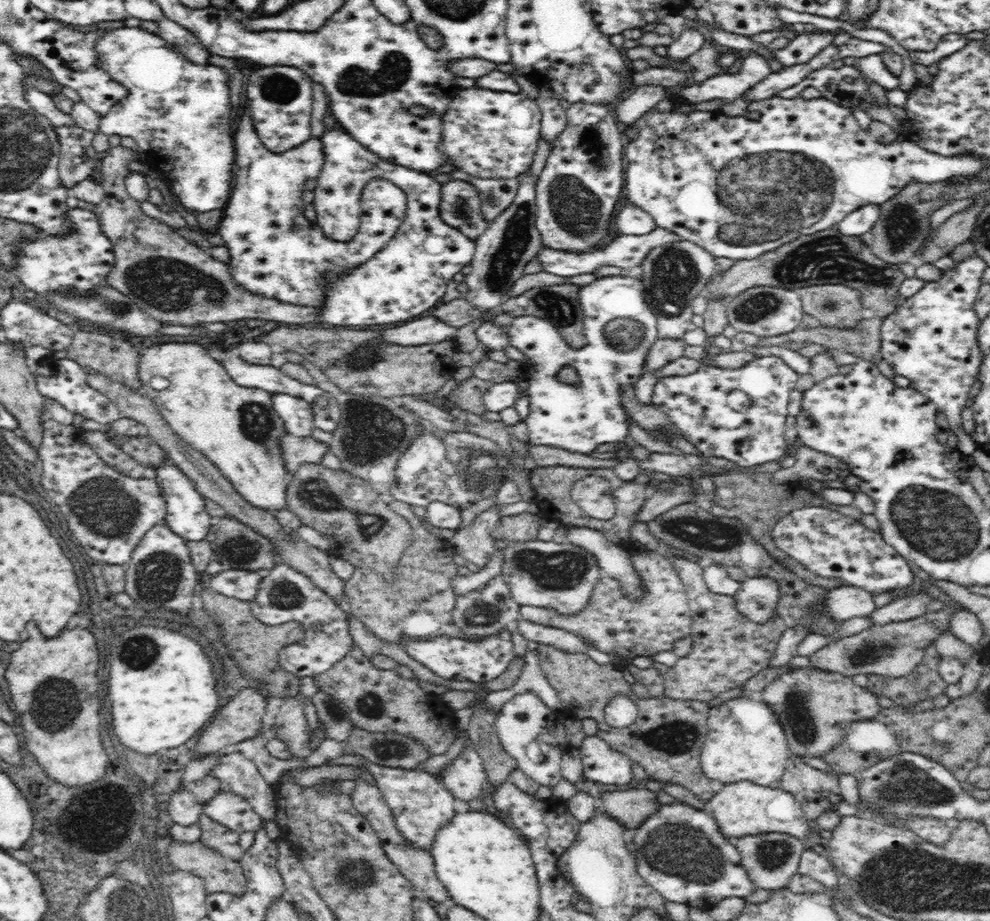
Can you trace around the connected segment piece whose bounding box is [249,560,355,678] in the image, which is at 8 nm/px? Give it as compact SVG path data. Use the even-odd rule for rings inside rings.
M281 560L263 574L256 596L249 601L249 606L255 618L266 625L296 621L304 626L306 638L288 644L278 652L281 667L299 678L328 672L333 664L350 652L352 644L355 644L349 632L348 614L304 573L298 572Z

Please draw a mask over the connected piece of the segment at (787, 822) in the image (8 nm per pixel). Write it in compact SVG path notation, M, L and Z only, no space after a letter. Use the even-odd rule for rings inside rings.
M747 780L722 785L720 792L713 795L711 799L705 800L705 810L718 824L722 837L726 837L728 840L772 832L804 840L812 832L808 826L808 820L804 817L800 803L794 798L793 794L780 788L760 786Z

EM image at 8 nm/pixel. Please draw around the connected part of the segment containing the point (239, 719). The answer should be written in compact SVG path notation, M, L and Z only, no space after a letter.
M252 688L240 690L224 708L220 708L214 716L214 720L204 728L200 734L195 746L196 756L212 756L224 753L227 750L234 749L234 746L242 740L255 738L258 736L258 730L262 726L262 718L266 714L266 696L262 696L258 691Z

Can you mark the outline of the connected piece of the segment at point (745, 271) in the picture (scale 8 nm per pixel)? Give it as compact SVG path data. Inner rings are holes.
M837 227L812 236L800 236L778 250L773 250L752 260L736 261L726 271L716 272L707 282L708 300L714 298L731 298L754 287L776 287L786 290L798 290L823 284L841 284L860 291L862 306L874 310L878 317L884 319L896 312L904 302L898 298L898 286L906 276L892 265L880 260L869 245L864 244L859 236L846 235Z

